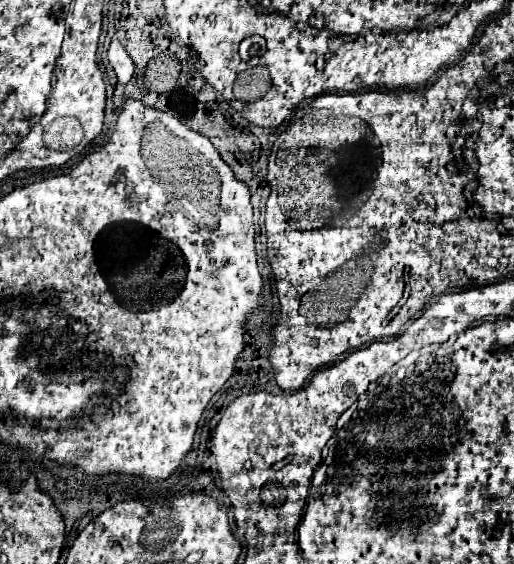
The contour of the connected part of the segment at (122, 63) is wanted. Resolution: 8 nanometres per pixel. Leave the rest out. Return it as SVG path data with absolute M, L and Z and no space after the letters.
M112 40L110 48L108 48L108 62L110 62L110 66L114 68L118 80L120 80L122 84L128 84L130 78L132 78L132 74L134 74L134 62L132 62L132 58L126 54L124 46L122 46L118 40Z

